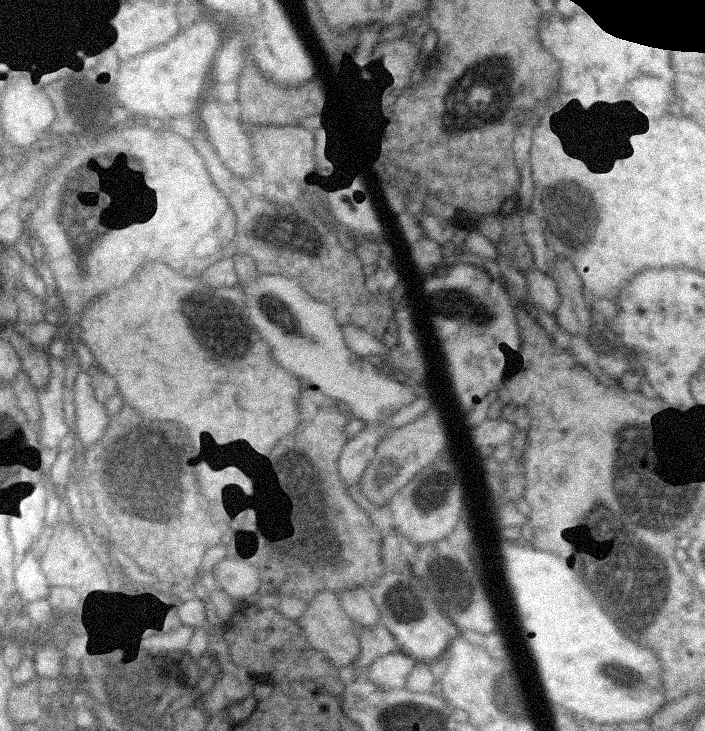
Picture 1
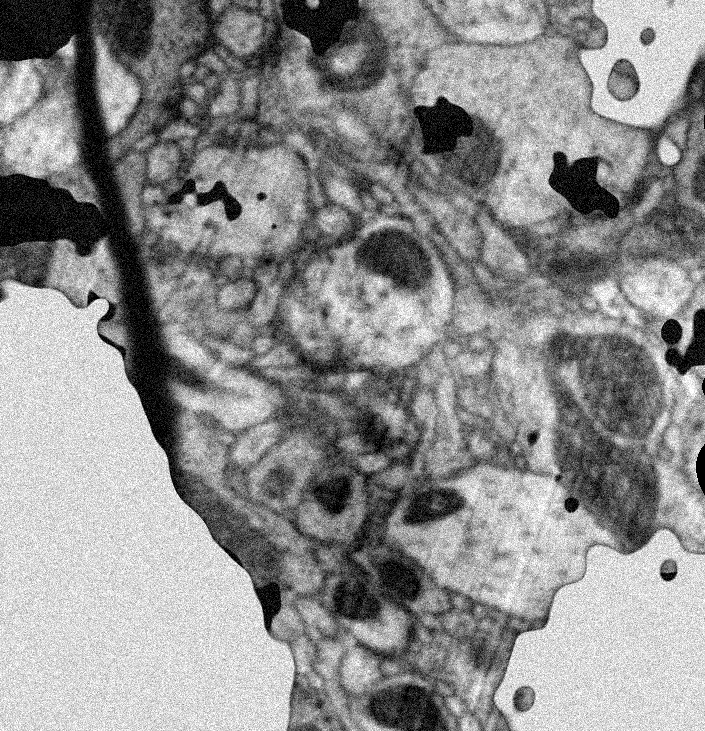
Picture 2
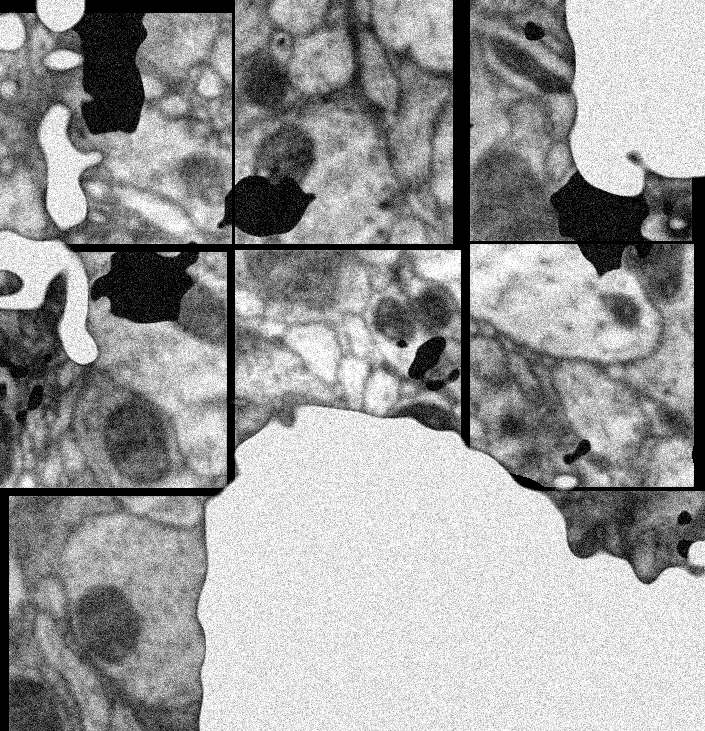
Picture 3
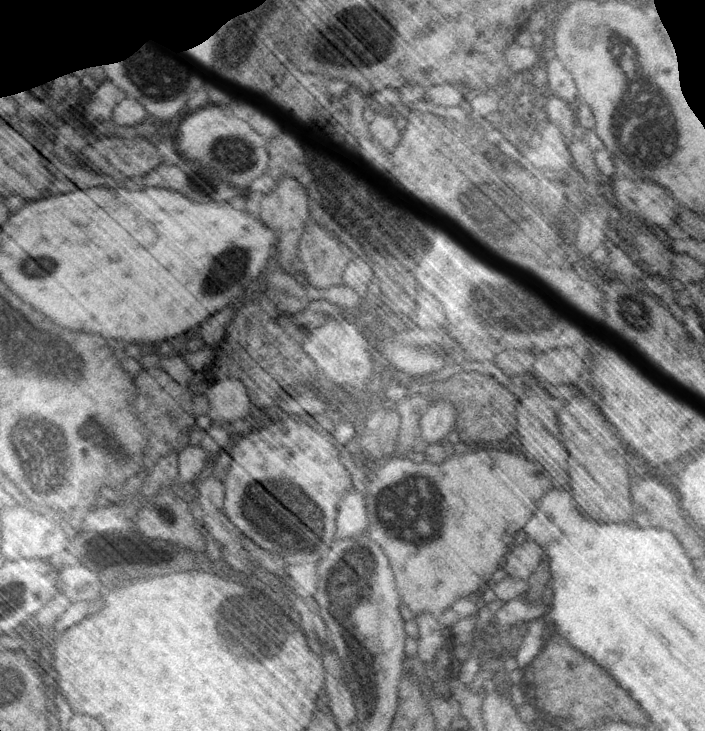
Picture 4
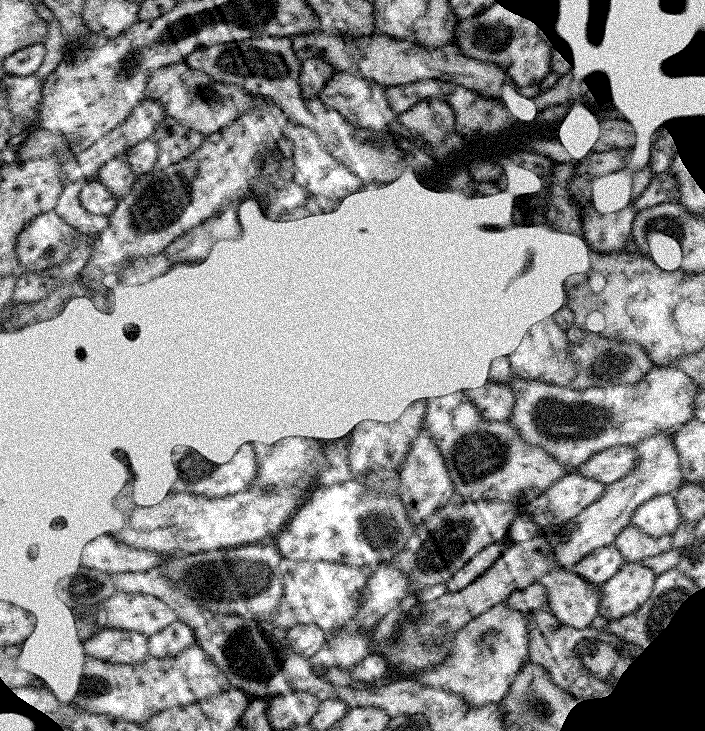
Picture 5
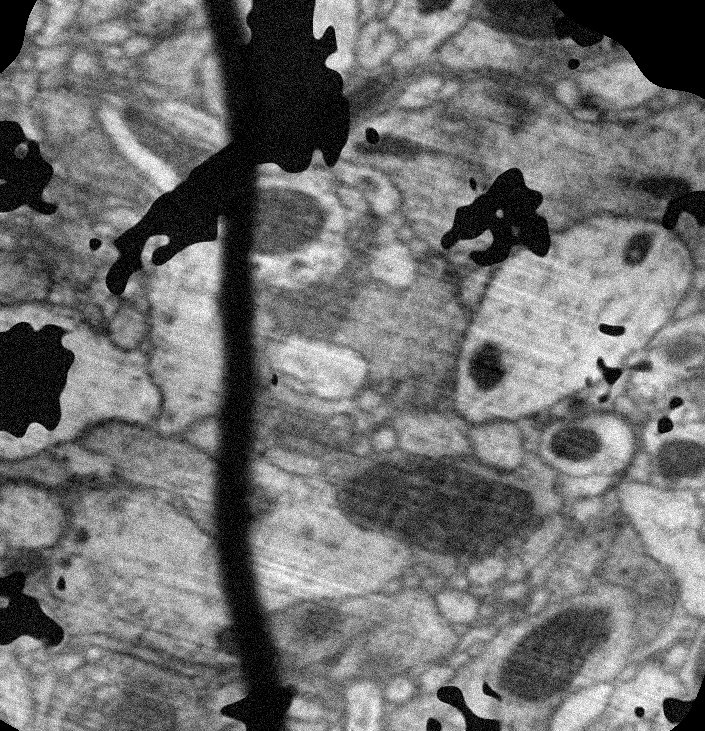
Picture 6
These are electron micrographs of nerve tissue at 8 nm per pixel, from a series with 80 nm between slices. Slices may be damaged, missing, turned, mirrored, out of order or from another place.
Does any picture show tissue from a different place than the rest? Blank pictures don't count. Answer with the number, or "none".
5

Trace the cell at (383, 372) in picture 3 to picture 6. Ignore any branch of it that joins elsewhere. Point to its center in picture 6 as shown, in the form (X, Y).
(669, 520)

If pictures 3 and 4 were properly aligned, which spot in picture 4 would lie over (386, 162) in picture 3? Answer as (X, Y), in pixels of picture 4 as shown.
(615, 429)

